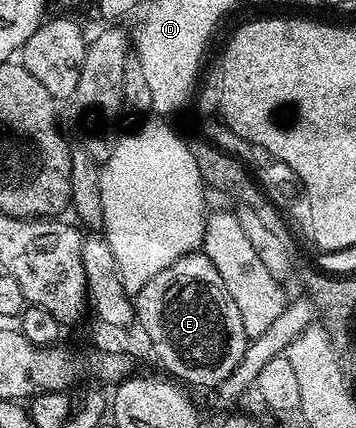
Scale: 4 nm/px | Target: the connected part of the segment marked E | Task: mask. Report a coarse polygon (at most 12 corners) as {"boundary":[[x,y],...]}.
{"boundary":[[185,255],[135,297],[182,384],[216,388],[247,336],[215,265]]}

